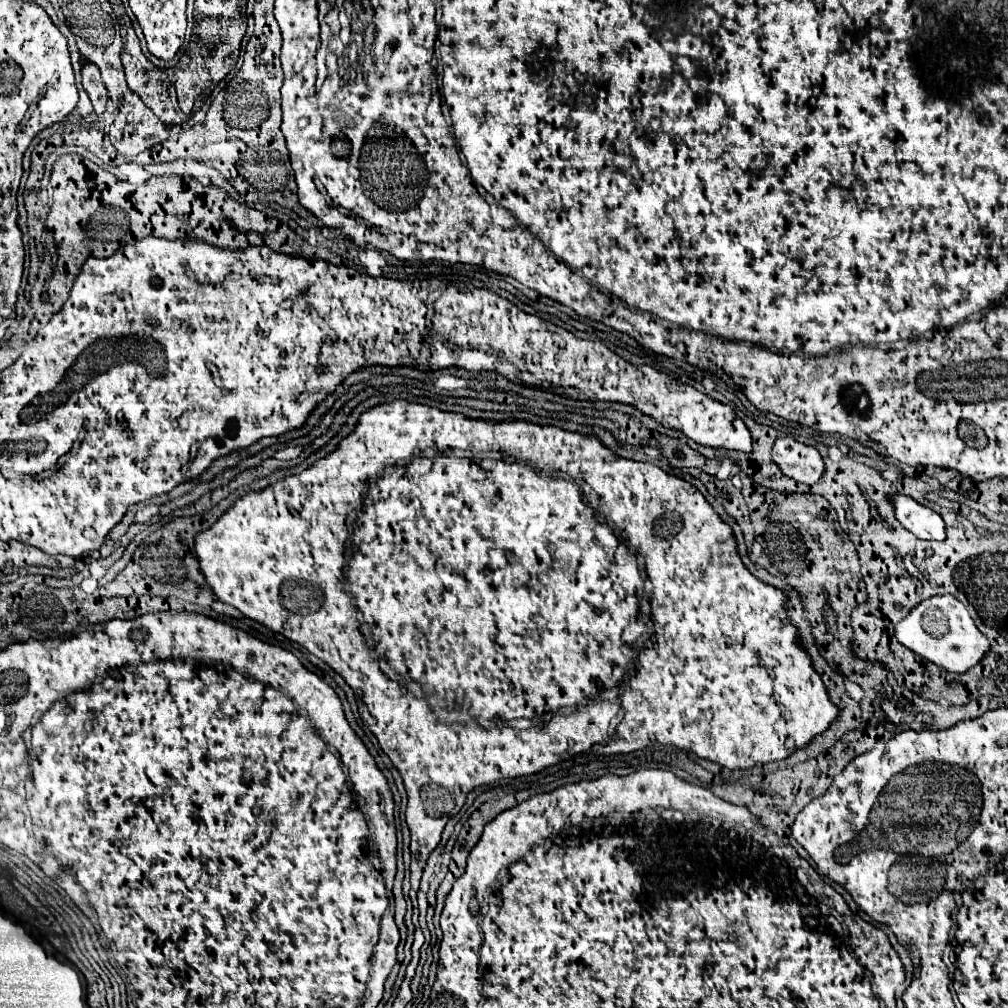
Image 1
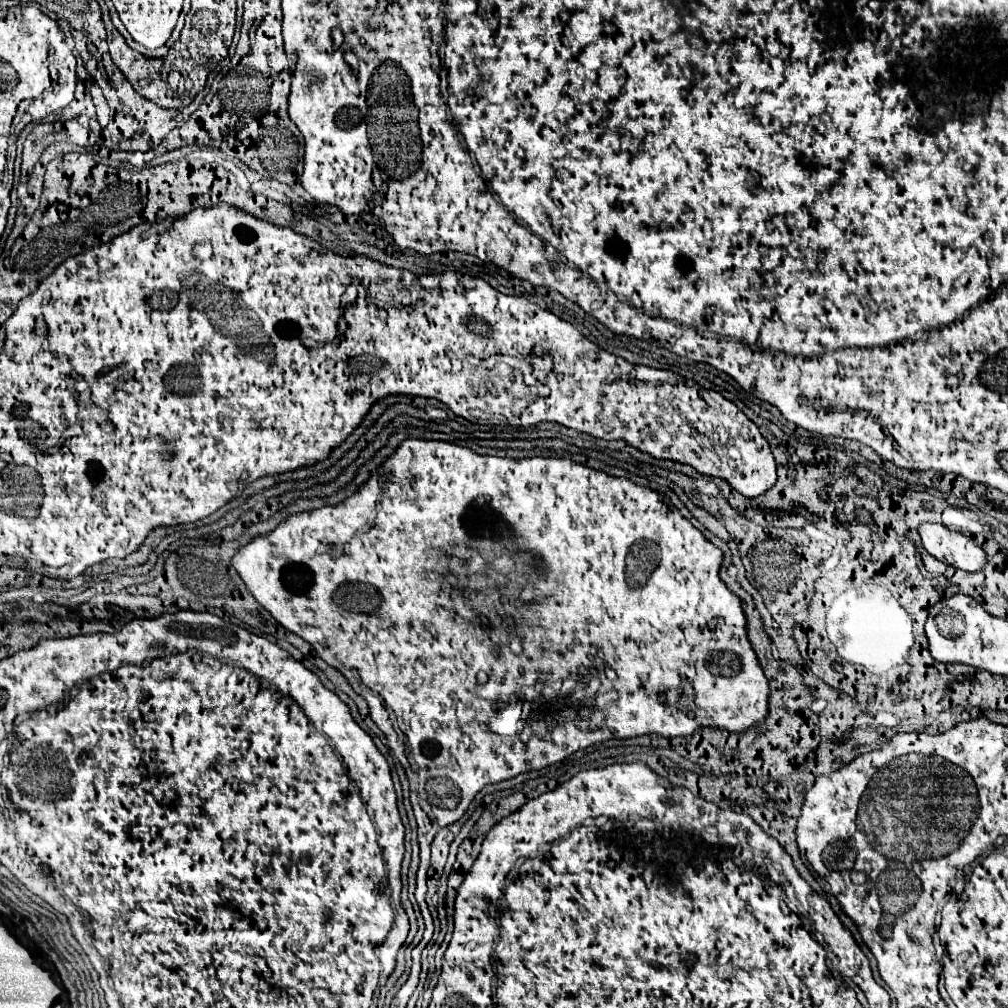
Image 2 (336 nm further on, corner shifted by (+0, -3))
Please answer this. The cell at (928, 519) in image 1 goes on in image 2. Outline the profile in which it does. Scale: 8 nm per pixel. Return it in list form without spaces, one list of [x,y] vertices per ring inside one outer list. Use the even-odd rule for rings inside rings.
[[[925,523],[919,527],[925,549],[939,561],[961,571],[981,571],[987,565],[987,553],[971,537],[951,531],[945,525]]]

